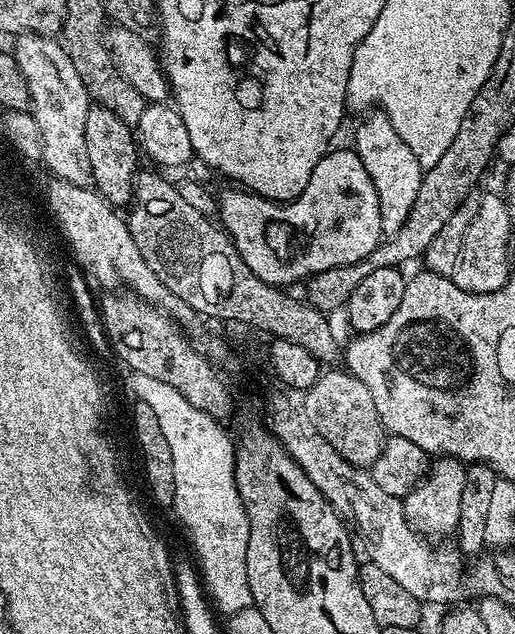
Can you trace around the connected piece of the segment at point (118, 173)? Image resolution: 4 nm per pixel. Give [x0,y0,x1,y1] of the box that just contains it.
[86,105,138,208]

